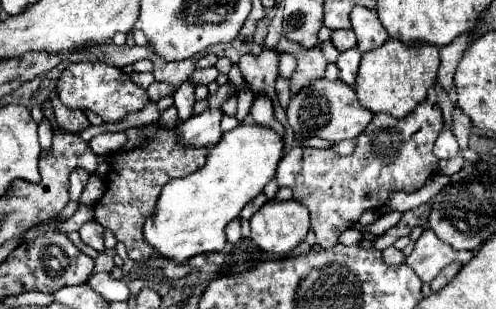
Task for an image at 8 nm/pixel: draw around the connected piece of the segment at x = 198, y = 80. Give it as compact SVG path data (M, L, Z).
M208 67L208 69L198 69L190 75L190 83L192 85L208 85L218 77L218 69L216 67Z

